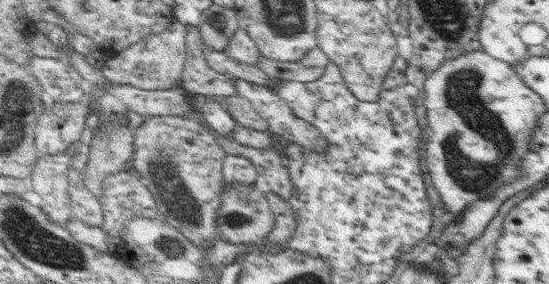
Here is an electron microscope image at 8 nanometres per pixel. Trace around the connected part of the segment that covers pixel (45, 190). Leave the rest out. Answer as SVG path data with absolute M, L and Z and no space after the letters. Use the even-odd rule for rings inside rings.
M67 152L38 155L30 174L32 190L40 196L39 207L49 221L59 225L72 218L71 197L68 190L68 169L72 159Z

